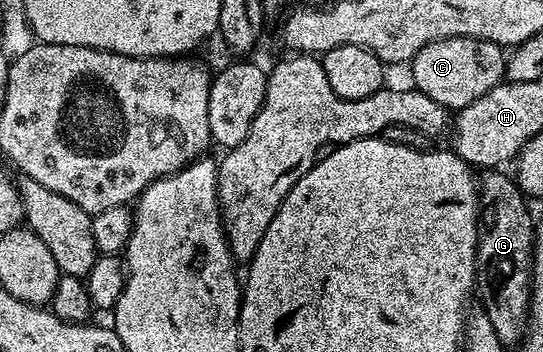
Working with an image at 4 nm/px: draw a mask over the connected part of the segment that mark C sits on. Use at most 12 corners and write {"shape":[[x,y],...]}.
{"shape":[[485,39],[427,43],[410,60],[415,90],[457,113],[505,78]]}

